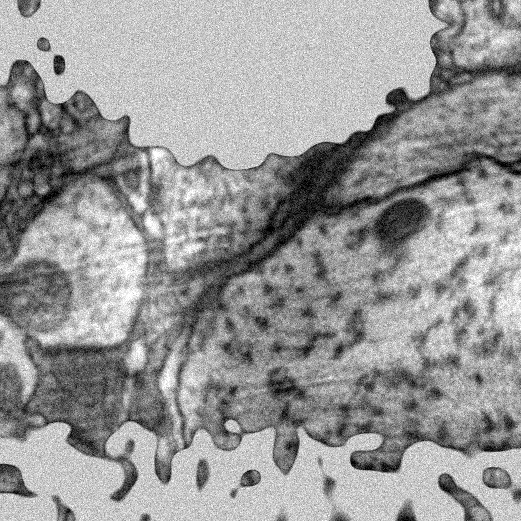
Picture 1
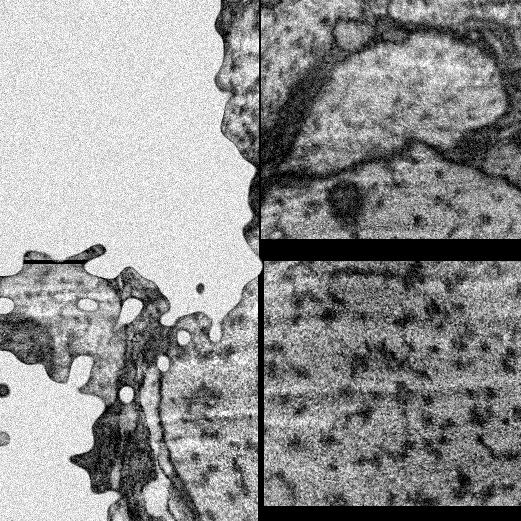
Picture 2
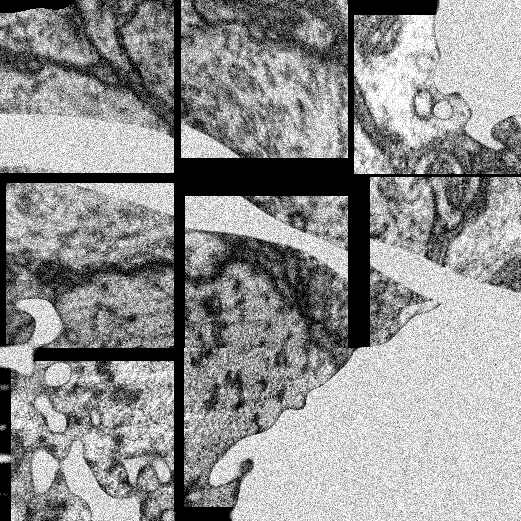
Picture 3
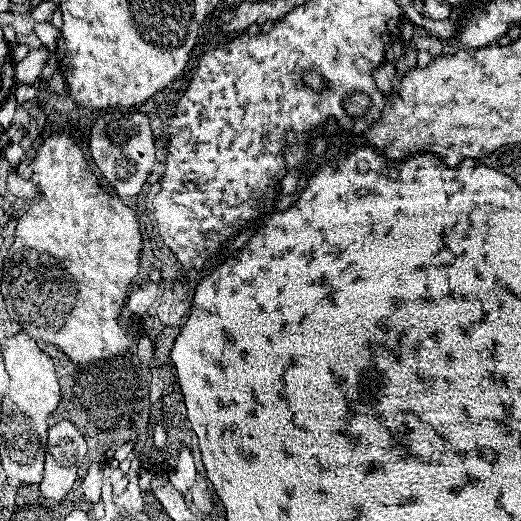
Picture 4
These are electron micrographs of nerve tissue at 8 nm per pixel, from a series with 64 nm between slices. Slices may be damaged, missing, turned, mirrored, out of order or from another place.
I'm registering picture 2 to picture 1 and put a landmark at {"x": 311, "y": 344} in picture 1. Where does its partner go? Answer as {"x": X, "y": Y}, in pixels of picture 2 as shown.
{"x": 300, "y": 311}

